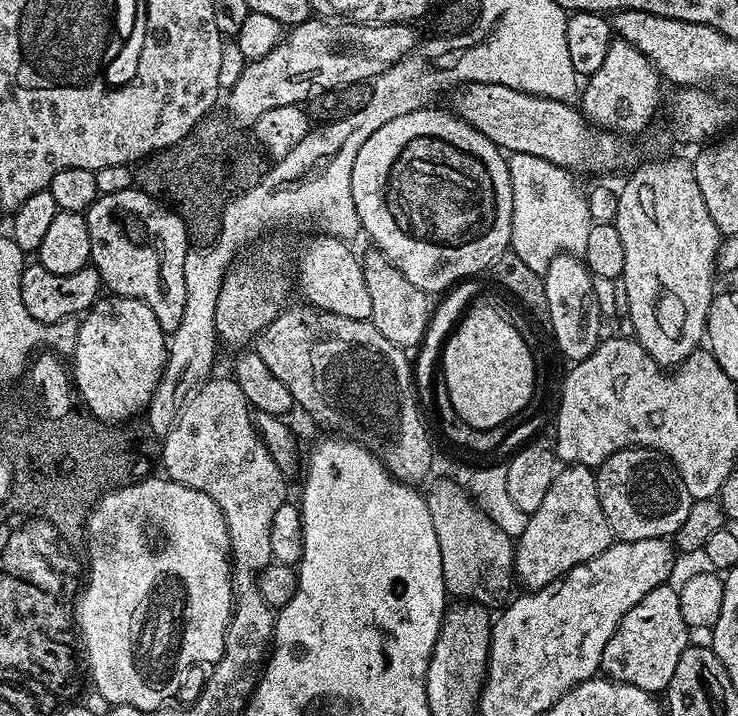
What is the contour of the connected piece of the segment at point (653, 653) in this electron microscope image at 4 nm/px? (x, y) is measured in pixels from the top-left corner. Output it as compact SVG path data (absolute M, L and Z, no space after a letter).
M668 582L659 584L620 619L618 630L614 630L610 642L606 642L606 650L602 650L603 675L610 680L638 686L638 690L663 693L670 678L674 678L678 658L682 658L690 646L688 635L690 629L682 618L677 589Z

